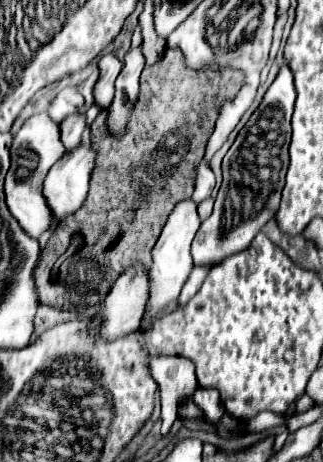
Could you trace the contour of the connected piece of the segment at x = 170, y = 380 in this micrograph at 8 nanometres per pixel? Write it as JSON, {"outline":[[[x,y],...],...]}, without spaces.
{"outline":[[[155,357],[151,369],[161,391],[161,434],[168,437],[181,399],[197,389],[195,367],[183,357]]]}

